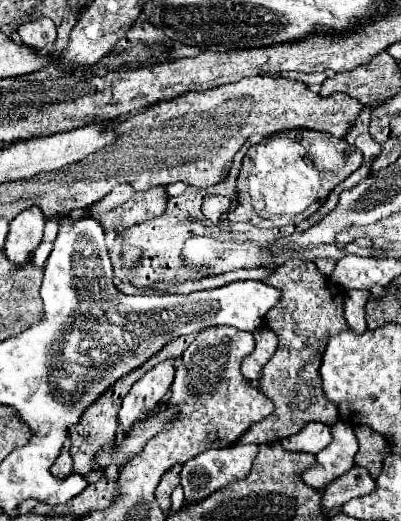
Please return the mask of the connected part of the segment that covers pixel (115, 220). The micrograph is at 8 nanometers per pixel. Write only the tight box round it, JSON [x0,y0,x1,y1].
[87,184,167,232]

